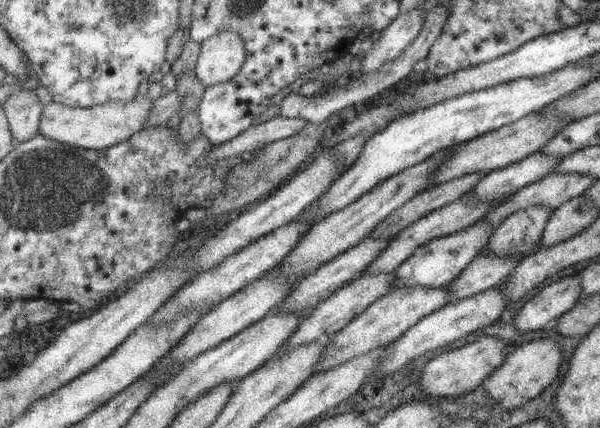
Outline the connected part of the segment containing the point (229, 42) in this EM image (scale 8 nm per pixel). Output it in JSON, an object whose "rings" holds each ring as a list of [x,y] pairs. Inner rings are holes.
{"rings":[[[231,30],[218,33],[203,42],[203,51],[196,71],[206,86],[230,82],[244,73],[248,56],[247,42],[242,34]]]}

